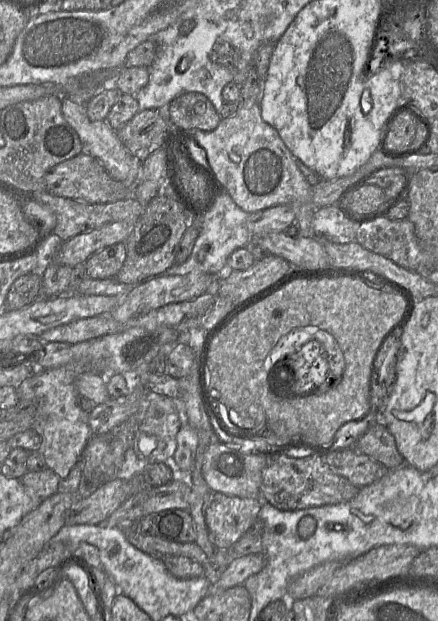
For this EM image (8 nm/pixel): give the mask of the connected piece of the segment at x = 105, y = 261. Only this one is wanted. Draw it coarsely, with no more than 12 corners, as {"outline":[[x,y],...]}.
{"outline":[[126,246],[105,247],[85,261],[89,278],[115,278]]}

